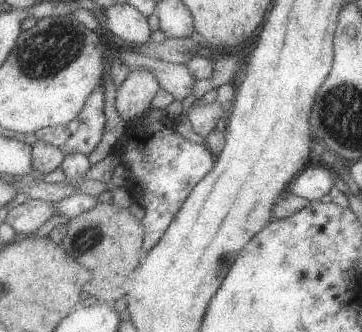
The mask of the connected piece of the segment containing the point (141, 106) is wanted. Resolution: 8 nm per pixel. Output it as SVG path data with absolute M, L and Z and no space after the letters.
M130 70L115 92L115 110L123 122L137 121L149 109L151 99L160 89L149 70Z

